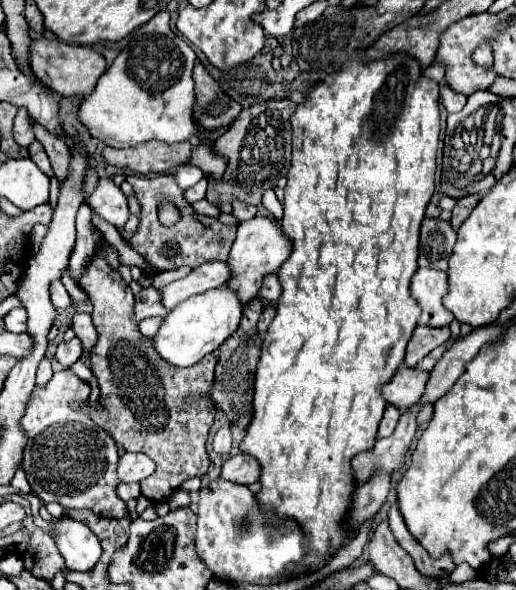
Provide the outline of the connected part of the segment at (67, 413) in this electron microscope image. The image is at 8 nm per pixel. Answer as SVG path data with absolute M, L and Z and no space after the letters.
M71 370L55 372L43 388L33 390L33 398L21 418L21 428L27 432L23 468L31 492L45 504L59 502L65 510L91 510L103 518L125 518L129 516L127 504L117 496L117 444L87 412L71 408L73 402L85 406L89 392L89 384L79 380Z

